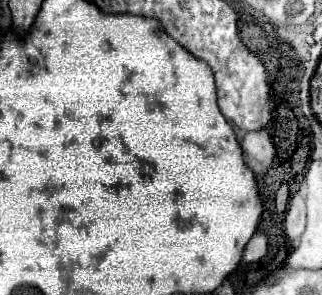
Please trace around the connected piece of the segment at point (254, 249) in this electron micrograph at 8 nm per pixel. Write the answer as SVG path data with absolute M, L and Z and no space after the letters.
M255 232L249 244L245 246L245 256L241 258L241 264L259 262L265 254L267 254L267 237L263 232Z

